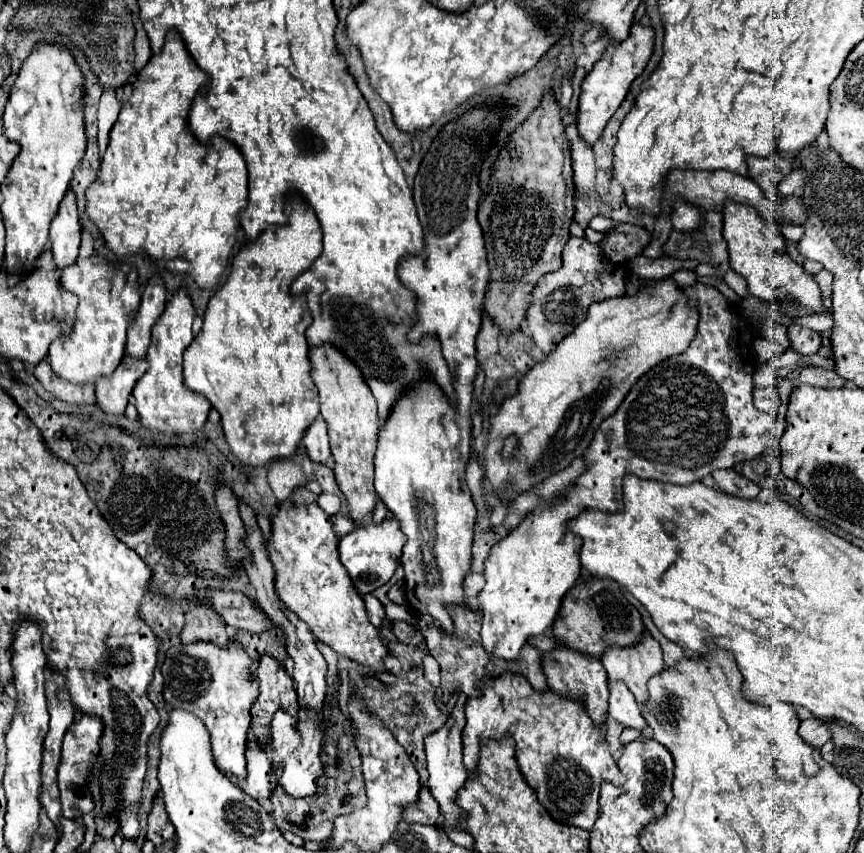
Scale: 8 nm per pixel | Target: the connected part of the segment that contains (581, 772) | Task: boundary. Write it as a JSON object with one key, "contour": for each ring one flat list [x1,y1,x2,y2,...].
{"contour":[[505,673,485,683,491,685,485,685,481,689,481,697,469,699,465,705,467,723,463,727,463,763,467,773,469,775,477,773,481,741,511,735,517,743,517,763,521,767,521,773,525,775,525,781,539,793,539,803,545,805,545,809,549,811,549,815,555,817,555,821,589,831,599,815,601,783,609,781,615,787,621,787,625,783,625,777,621,775,617,763,613,761,603,733,597,731,589,715,585,715,585,707,577,707,577,703,569,703,569,699,561,699,561,695,553,695,551,691,539,693,529,685,529,681,523,675,515,673]]}

